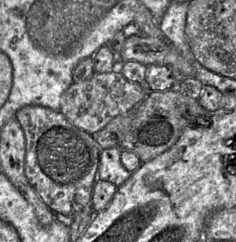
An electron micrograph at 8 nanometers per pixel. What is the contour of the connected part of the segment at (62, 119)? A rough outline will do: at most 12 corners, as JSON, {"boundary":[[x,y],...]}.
{"boundary":[[27,105],[25,176],[55,215],[92,206],[100,149],[61,111]]}

